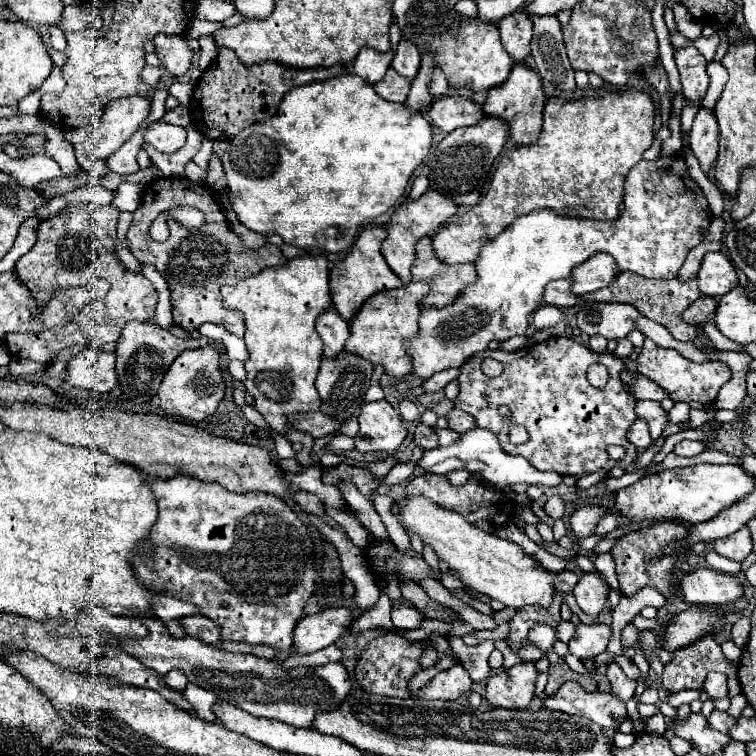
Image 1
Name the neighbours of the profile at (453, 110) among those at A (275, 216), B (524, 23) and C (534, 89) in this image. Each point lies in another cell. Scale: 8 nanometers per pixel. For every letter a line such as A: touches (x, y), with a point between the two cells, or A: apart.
A: touches (429, 120)
B: apart
C: touches (483, 110)

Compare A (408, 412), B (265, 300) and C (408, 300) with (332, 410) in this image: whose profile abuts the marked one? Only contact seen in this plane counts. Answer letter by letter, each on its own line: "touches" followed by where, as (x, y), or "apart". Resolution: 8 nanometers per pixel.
A: apart
B: touches (316, 387)
C: touches (359, 356)

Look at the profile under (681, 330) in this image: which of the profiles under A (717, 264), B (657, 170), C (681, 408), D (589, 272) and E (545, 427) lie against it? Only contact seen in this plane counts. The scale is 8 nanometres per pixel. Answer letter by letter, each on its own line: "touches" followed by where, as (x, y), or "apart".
A: touches (698, 285)
B: touches (647, 277)
C: apart
D: touches (612, 283)
E: apart

